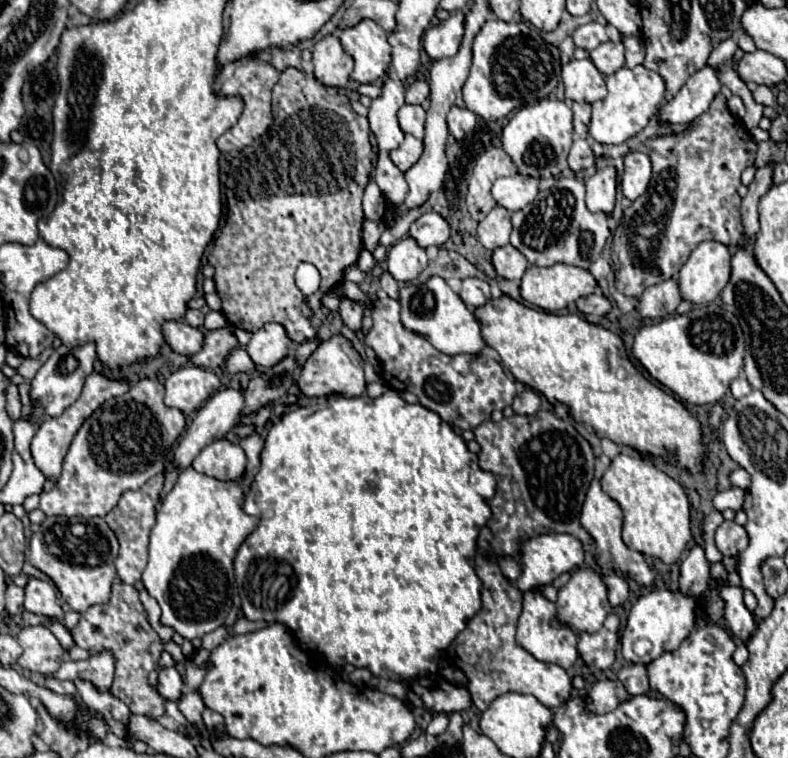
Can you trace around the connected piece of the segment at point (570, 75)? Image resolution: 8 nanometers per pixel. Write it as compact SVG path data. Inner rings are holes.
M589 58L567 62L563 66L561 78L565 84L565 96L569 100L591 104L595 100L603 100L607 94L605 76Z

